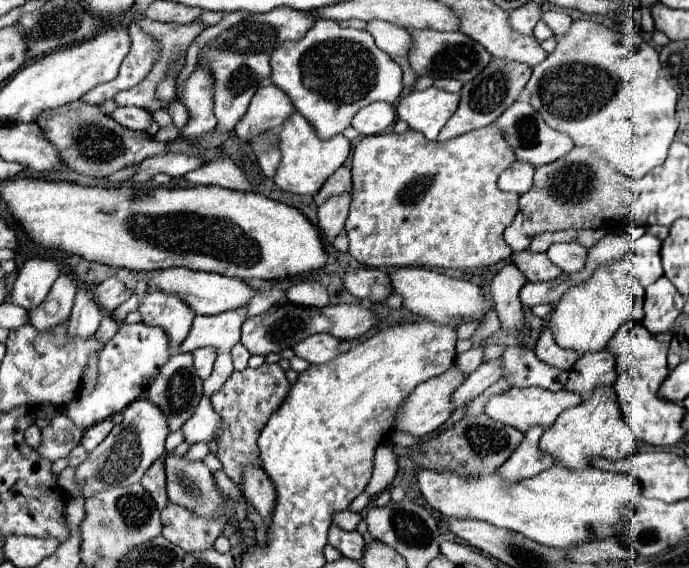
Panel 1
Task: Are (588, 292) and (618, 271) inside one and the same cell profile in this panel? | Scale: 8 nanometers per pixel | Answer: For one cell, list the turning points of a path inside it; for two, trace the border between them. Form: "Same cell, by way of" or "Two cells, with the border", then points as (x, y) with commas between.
Same cell, by way of (600, 272)

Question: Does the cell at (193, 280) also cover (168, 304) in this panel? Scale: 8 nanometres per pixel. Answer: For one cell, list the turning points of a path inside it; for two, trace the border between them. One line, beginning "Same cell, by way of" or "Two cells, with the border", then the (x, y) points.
Two cells, with the border (149, 288), (161, 289), (166, 293), (178, 295), (178, 297), (181, 297), (192, 308), (192, 311), (194, 311), (194, 313), (197, 314)

